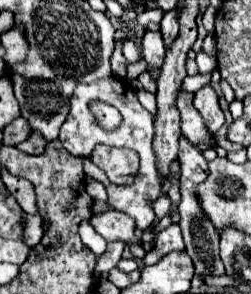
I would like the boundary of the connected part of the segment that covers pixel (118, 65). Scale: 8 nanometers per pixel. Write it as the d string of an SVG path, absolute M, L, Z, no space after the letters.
M121 42L115 46L115 52L111 56L111 70L113 70L115 78L125 80L125 58L121 54Z

